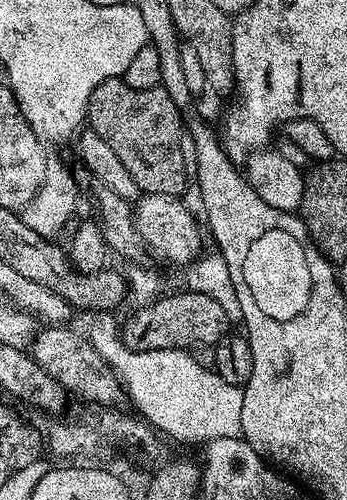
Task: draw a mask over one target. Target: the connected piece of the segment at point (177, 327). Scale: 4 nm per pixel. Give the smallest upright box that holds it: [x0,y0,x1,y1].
[119,291,229,351]

